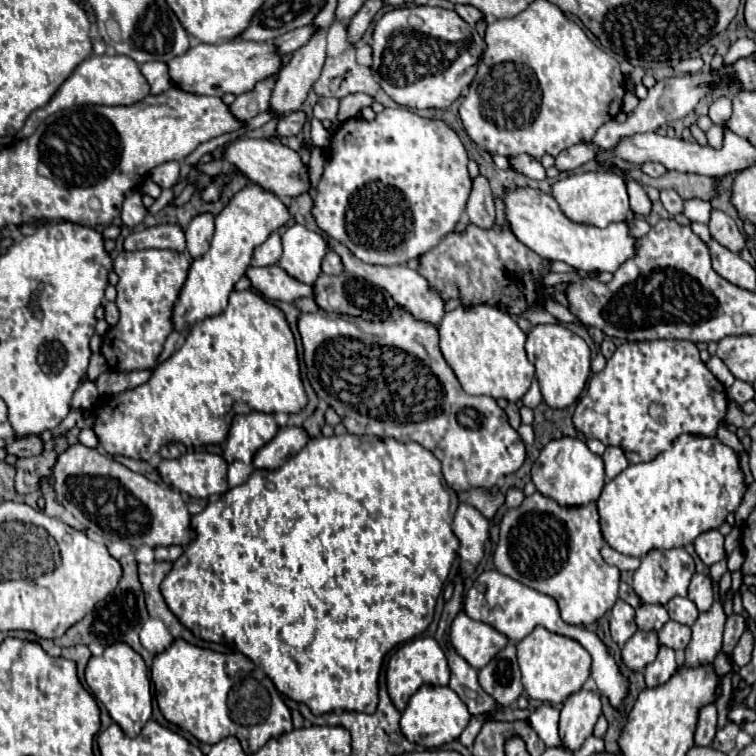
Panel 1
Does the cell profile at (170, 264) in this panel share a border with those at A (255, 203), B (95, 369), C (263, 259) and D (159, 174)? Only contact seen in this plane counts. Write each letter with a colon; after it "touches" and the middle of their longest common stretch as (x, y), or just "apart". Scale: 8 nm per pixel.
A: touches (177, 296)
B: touches (105, 359)
C: apart
D: apart

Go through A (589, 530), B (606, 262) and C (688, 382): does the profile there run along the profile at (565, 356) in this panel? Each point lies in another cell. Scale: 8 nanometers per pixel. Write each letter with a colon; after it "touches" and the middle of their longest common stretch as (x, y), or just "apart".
A: apart
B: apart
C: touches (584, 388)

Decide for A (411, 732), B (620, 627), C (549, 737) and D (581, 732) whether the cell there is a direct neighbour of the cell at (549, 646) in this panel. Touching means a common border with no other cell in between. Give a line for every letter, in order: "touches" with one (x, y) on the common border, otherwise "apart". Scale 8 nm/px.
A: apart
B: apart
C: touches (551, 704)
D: touches (571, 694)

